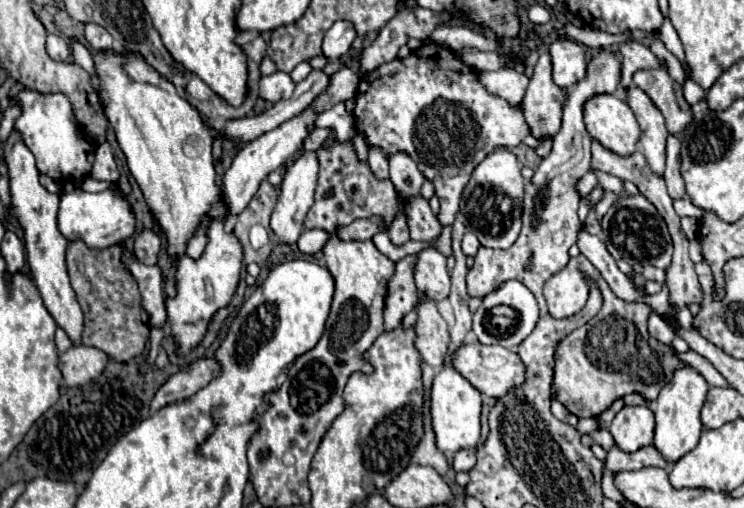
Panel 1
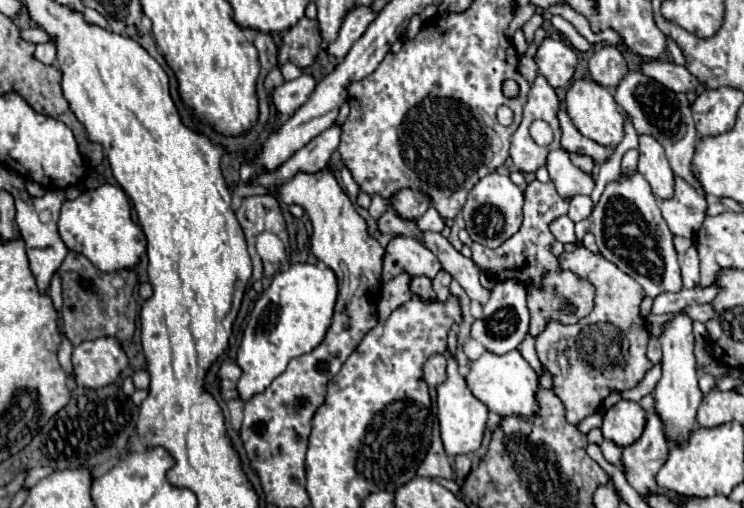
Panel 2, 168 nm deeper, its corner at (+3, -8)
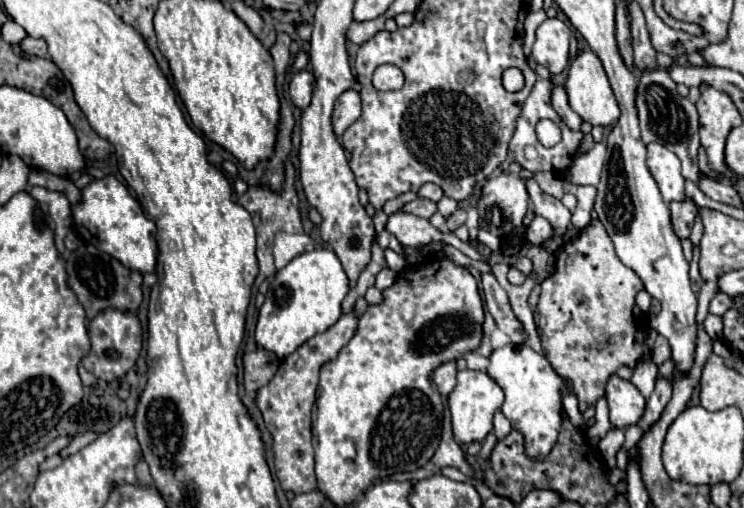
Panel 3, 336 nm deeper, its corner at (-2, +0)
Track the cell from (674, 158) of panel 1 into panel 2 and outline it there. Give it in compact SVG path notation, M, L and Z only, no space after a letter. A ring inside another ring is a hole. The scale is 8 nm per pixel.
M675 176L675 192L671 198L661 202L661 214L675 236L695 238L705 220L707 200L687 182Z

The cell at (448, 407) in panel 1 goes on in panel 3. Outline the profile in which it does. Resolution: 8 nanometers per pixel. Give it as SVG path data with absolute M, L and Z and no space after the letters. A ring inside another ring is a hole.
M478 370L458 372L458 384L448 398L448 406L452 412L454 438L462 444L484 440L486 434L492 430L492 418L494 418L494 412L502 406L502 400L504 400L502 388L498 388L498 384L490 380L486 372L478 372Z

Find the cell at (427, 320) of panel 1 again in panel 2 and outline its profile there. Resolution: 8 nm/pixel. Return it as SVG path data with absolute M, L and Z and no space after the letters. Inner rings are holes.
M433 354L431 358L425 360L423 364L423 374L425 374L425 382L429 386L437 386L445 380L445 366L447 366L447 360L443 354Z

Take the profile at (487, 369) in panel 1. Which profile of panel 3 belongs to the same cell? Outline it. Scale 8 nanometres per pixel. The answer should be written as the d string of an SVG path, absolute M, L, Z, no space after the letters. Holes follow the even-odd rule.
M508 344L504 348L498 348L492 352L490 356L490 368L488 368L488 374L498 382L498 386L504 390L504 406L502 406L502 414L512 422L512 428L522 432L522 438L524 438L524 444L526 444L526 456L530 456L532 460L542 460L550 454L552 446L556 444L556 438L558 438L558 432L560 432L560 426L562 426L562 398L566 394L572 392L572 386L566 378L558 376L554 372L554 368L550 366L550 362L546 360L544 354L538 354L534 352L530 346L526 344Z

